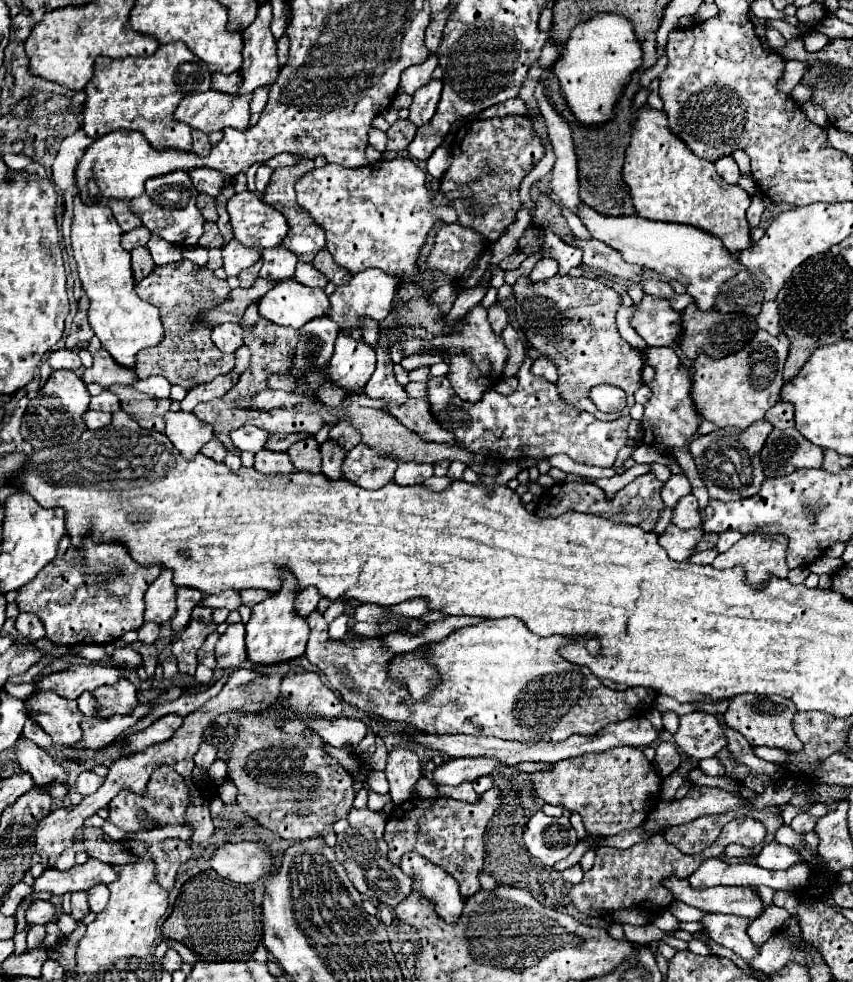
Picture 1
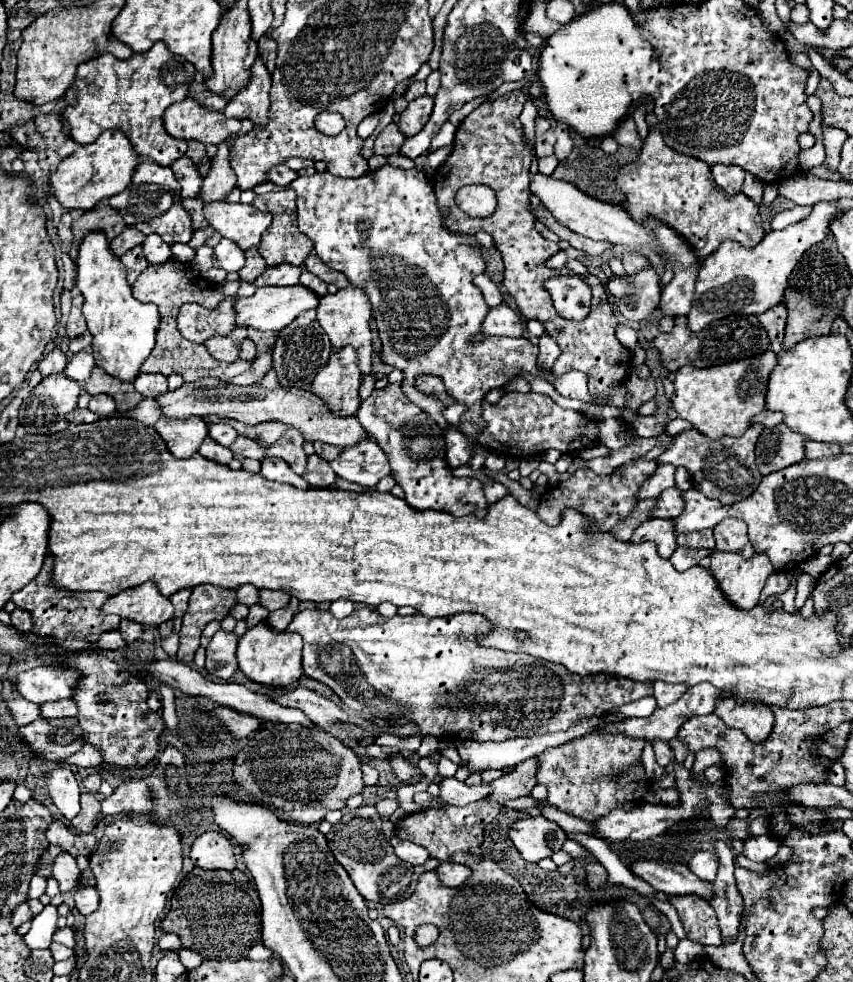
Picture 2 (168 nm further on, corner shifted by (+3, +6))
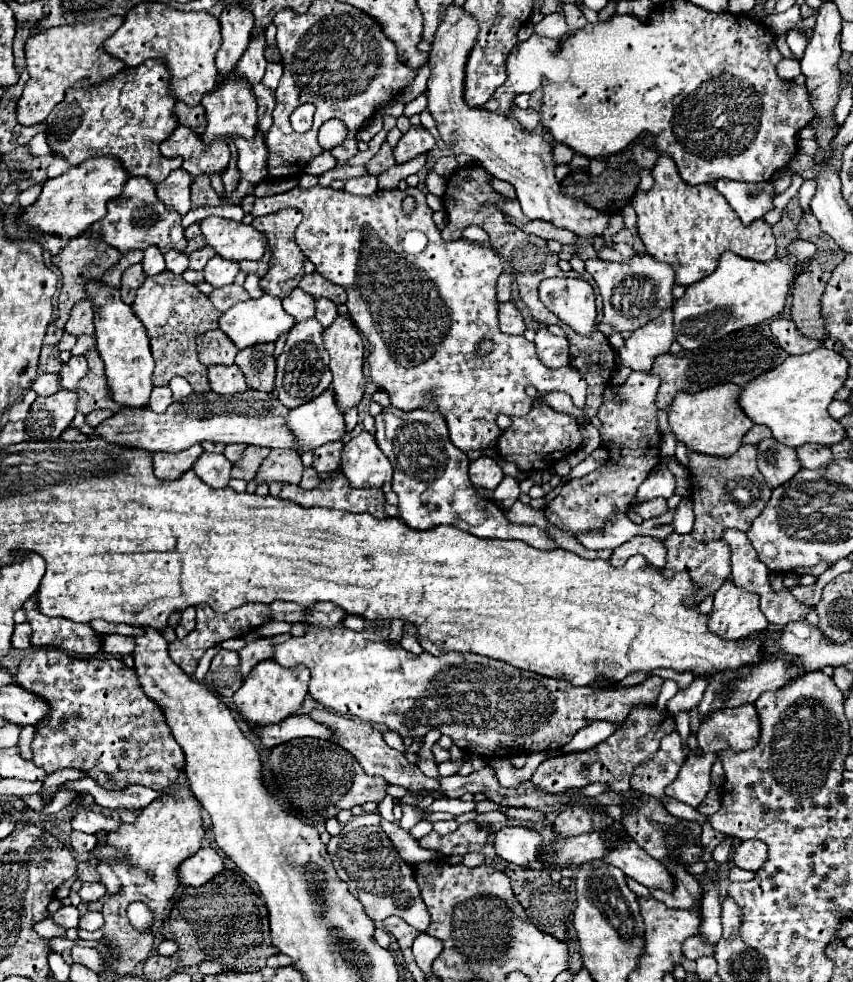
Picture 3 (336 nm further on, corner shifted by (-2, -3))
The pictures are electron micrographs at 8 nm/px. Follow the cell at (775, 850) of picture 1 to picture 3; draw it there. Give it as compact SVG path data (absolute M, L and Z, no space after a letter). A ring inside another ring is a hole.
M744 840L734 852L734 864L756 872L768 860L768 848L760 840Z

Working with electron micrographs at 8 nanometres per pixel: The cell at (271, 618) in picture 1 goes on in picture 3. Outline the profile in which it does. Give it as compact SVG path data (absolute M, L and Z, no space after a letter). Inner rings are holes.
M264 660L250 672L248 680L232 696L232 702L240 712L240 720L248 724L256 724L256 726L278 724L284 718L292 716L302 706L302 702L308 696L308 680L310 680L310 672L306 666L282 668L274 660Z

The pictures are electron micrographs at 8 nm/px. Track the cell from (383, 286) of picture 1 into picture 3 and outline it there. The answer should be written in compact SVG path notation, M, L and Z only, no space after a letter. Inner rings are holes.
M338 316L334 320L334 324L324 330L324 346L330 354L330 372L334 376L332 392L334 392L338 410L342 414L346 414L350 408L360 406L360 402L364 398L364 390L366 390L366 378L364 378L364 372L362 372L364 342L362 342L362 336L360 336L358 328L354 326L354 322L346 316Z

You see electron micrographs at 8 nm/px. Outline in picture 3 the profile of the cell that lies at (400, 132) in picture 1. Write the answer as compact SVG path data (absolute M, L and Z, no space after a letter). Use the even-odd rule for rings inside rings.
M382 144L380 152L366 164L366 170L368 174L372 176L380 176L384 170L388 170L390 166L394 166L394 156L392 156L394 148L390 144Z

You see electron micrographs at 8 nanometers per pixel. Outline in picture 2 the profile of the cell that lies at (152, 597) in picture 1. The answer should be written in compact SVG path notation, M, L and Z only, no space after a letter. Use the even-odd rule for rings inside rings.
M143 583L111 597L103 605L103 613L113 613L149 627L173 619L173 605L157 591L155 583Z

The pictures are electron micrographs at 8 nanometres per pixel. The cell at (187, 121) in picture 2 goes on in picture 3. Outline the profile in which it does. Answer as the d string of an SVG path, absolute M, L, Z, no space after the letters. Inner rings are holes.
M180 126L168 136L168 140L162 142L160 152L166 158L180 156L184 160L182 170L190 172L192 180L196 180L196 176L200 174L212 176L212 174L222 174L226 170L230 160L230 150L226 146L228 144L222 138L206 146L200 136L190 132L190 128Z

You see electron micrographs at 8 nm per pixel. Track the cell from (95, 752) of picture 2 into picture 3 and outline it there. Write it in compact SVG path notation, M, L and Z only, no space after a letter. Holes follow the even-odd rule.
M64 768L64 770L58 770L58 772L50 774L50 776L46 776L44 782L42 782L44 786L42 786L42 790L40 790L42 800L44 800L44 802L50 802L50 800L54 798L54 794L60 790L62 784L66 784L66 782L70 782L70 780L78 780L80 776L84 776L84 772L72 770L72 768Z

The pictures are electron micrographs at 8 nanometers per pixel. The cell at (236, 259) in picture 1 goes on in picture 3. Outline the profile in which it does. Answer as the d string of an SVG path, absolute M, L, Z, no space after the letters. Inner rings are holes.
M214 256L212 260L208 260L204 268L204 282L212 284L214 288L222 288L234 282L234 276L238 274L238 270L240 270L238 264L230 260L222 260L220 256Z

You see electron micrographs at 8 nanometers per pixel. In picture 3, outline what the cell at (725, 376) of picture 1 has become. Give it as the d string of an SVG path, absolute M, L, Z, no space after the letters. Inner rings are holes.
M718 384L696 394L678 392L668 408L668 426L674 438L686 444L690 452L720 458L732 456L740 448L742 436L754 426L752 420L738 408L738 392L740 388L736 384Z

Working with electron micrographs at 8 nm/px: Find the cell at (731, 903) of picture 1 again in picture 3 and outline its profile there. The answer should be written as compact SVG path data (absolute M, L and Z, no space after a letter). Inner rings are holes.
M632 838L622 840L622 844L614 844L614 848L610 848L610 856L606 858L606 862L620 868L626 876L634 878L646 888L660 888L666 892L674 888L674 878L670 878L664 864L642 852L642 848L634 844Z

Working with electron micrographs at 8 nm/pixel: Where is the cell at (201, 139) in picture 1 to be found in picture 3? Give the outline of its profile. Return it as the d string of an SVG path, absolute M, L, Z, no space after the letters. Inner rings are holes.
M198 176L192 184L192 196L190 196L192 208L202 208L202 206L218 206L220 196L214 192L208 176Z

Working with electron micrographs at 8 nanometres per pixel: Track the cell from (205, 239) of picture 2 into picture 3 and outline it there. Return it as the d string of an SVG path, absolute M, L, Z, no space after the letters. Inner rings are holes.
M204 246L202 250L192 252L192 254L190 254L190 268L192 268L192 270L202 270L212 256L214 256L214 252L212 252L210 246Z

